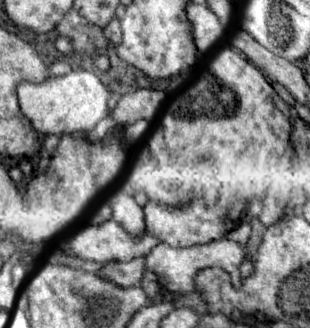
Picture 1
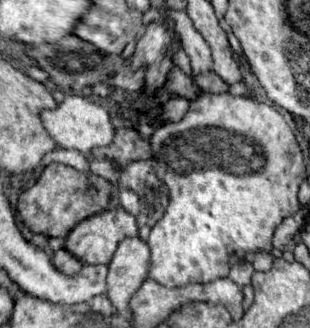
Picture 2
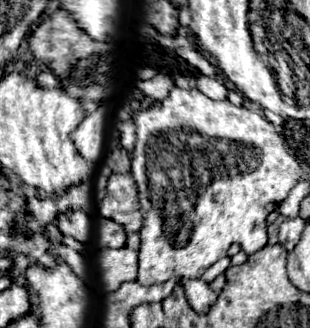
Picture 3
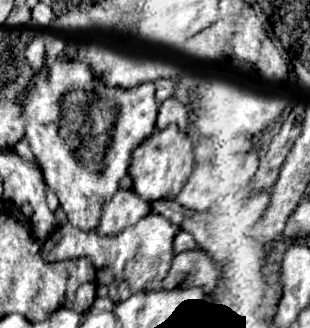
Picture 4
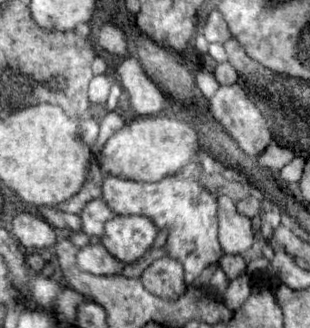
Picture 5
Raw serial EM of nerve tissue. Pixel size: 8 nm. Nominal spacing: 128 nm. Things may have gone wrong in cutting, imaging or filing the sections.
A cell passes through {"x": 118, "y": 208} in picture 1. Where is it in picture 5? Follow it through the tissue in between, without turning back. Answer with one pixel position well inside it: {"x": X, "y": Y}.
{"x": 163, "y": 277}

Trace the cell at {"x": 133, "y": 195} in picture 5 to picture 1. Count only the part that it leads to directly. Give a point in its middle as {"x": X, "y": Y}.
{"x": 246, "y": 130}

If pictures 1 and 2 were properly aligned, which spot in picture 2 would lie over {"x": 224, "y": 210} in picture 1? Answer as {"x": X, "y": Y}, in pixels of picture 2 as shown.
{"x": 218, "y": 245}

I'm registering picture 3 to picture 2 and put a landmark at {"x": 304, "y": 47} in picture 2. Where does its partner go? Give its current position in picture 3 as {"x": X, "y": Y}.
{"x": 279, "y": 41}

